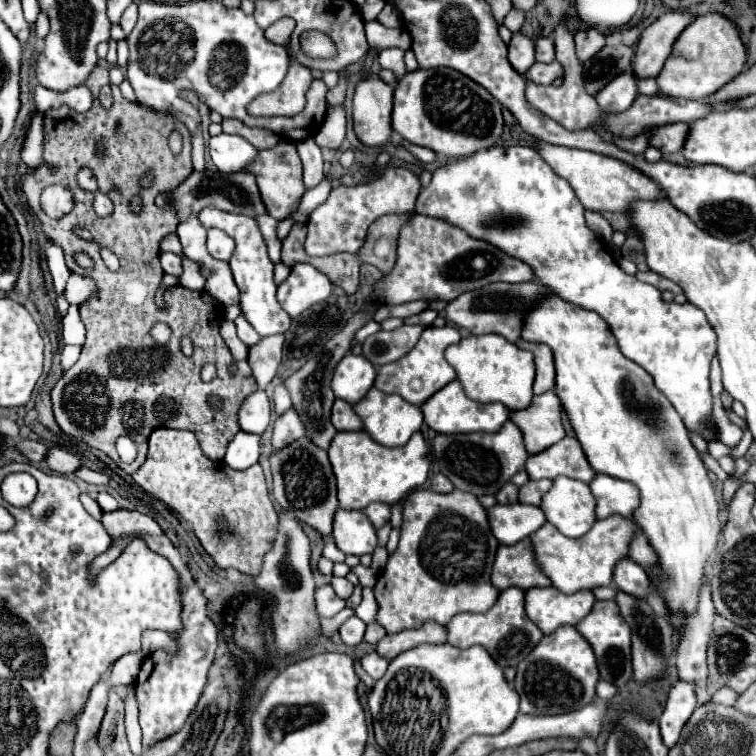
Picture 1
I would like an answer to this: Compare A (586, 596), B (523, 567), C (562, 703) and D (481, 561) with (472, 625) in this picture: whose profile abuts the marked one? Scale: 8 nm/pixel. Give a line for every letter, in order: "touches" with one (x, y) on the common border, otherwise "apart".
A: touches (529, 618)
B: touches (513, 586)
C: touches (529, 652)
D: touches (475, 612)

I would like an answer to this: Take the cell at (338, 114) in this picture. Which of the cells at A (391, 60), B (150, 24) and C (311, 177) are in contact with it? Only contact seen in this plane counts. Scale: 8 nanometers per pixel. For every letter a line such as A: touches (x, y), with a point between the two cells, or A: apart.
A: apart
B: touches (321, 124)
C: touches (317, 144)

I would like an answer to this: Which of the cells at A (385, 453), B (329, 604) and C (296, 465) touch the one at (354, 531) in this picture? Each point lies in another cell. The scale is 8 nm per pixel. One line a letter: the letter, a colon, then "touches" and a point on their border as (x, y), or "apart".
A: touches (351, 509)
B: apart
C: touches (332, 522)

